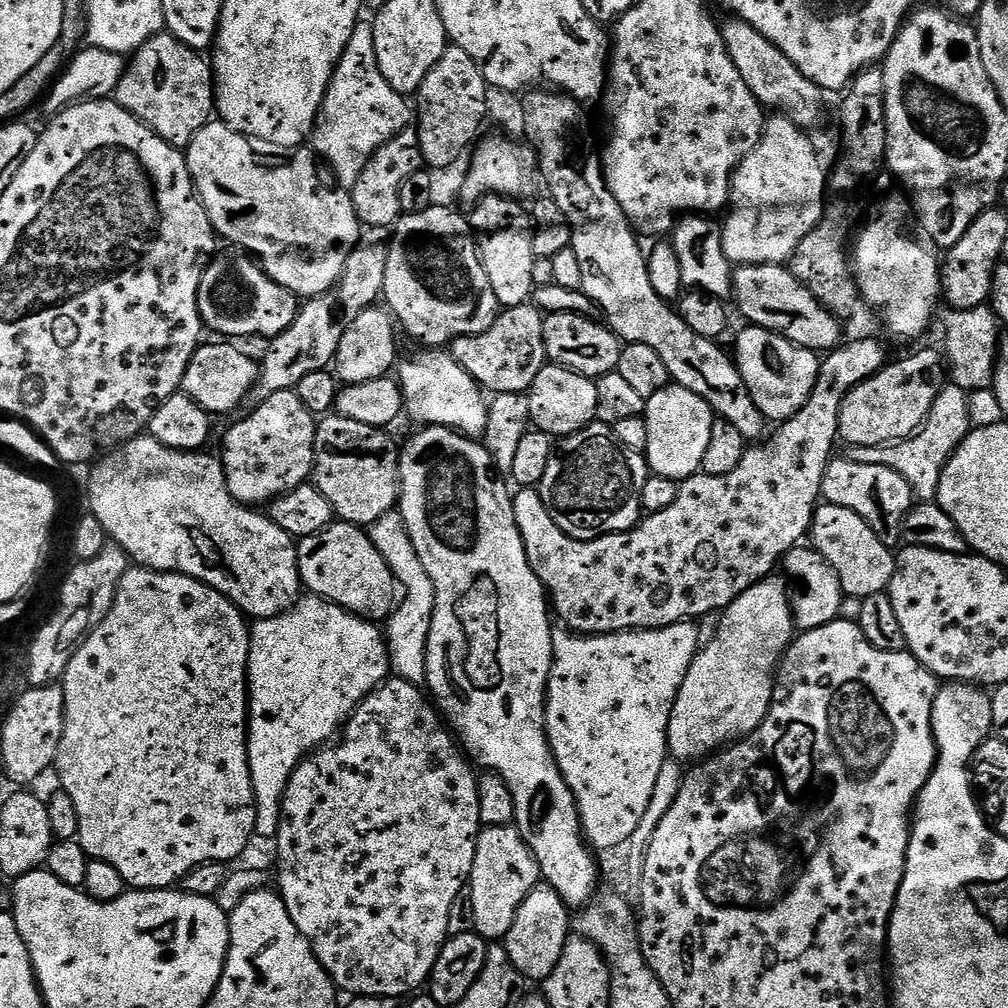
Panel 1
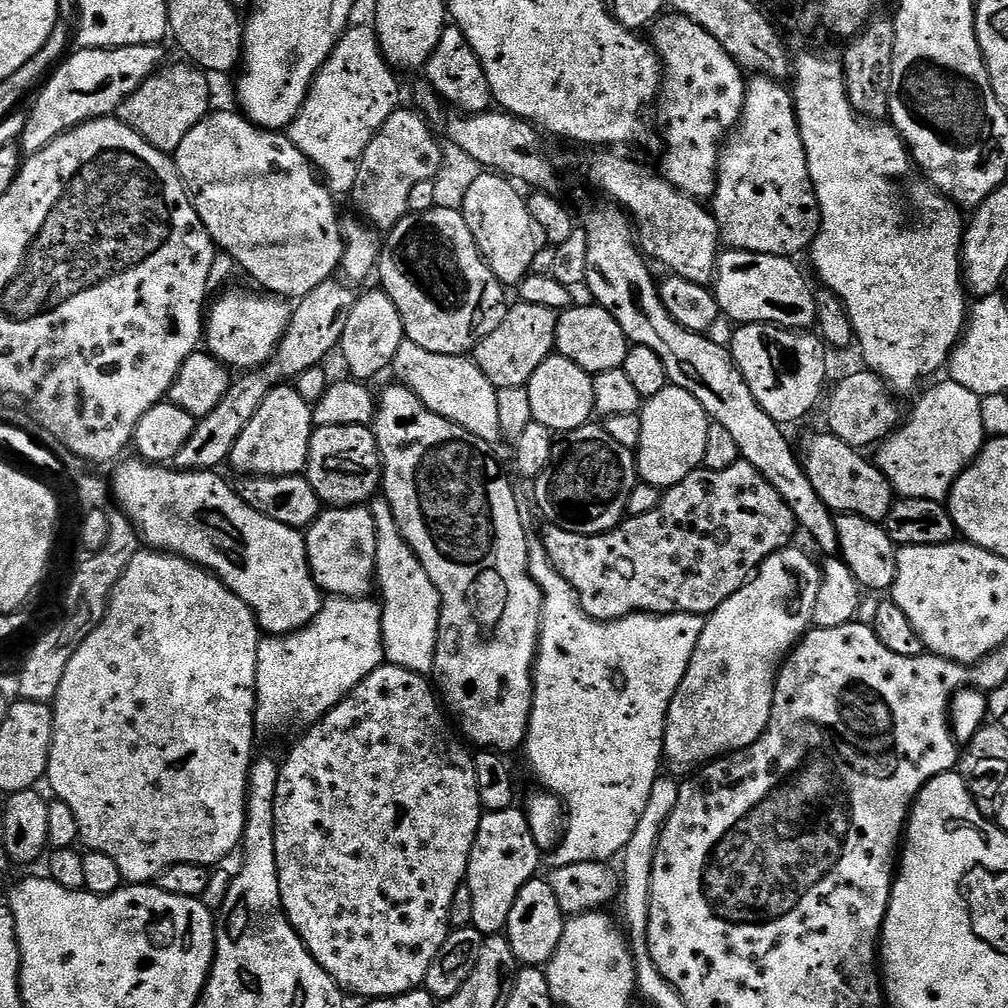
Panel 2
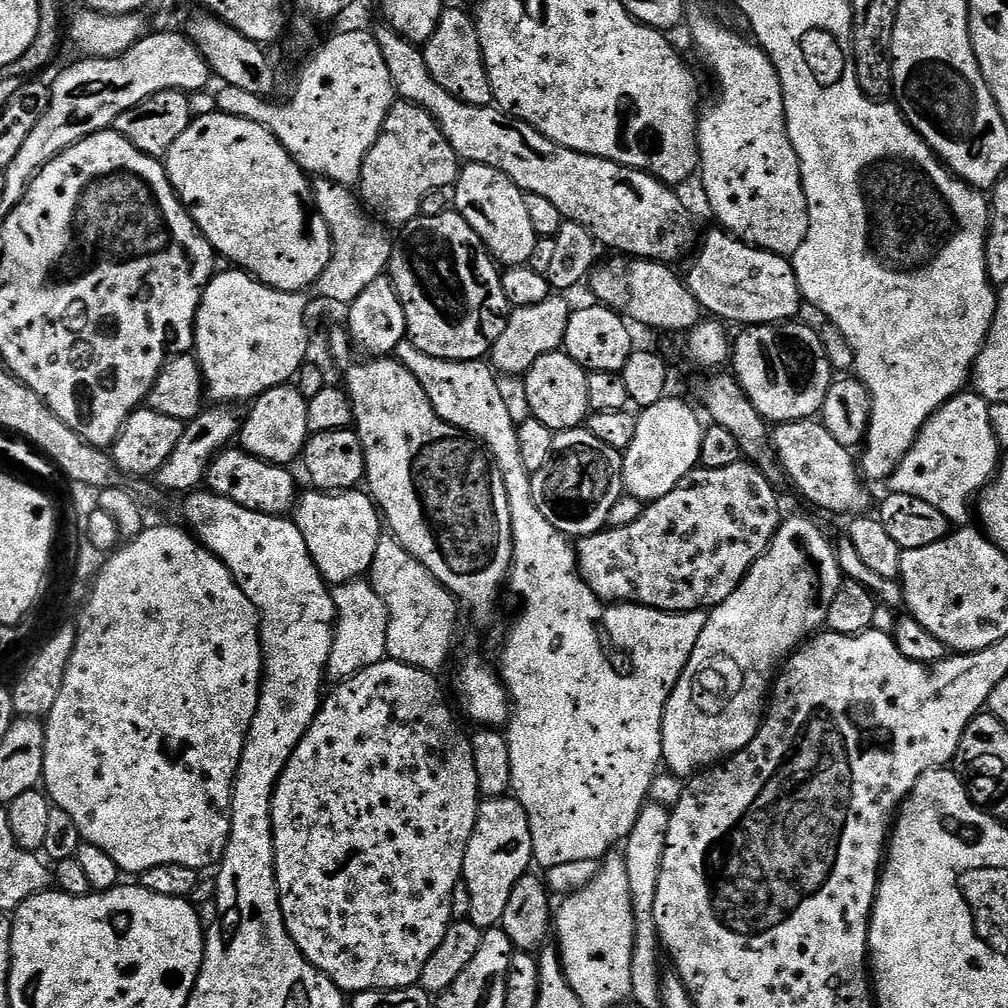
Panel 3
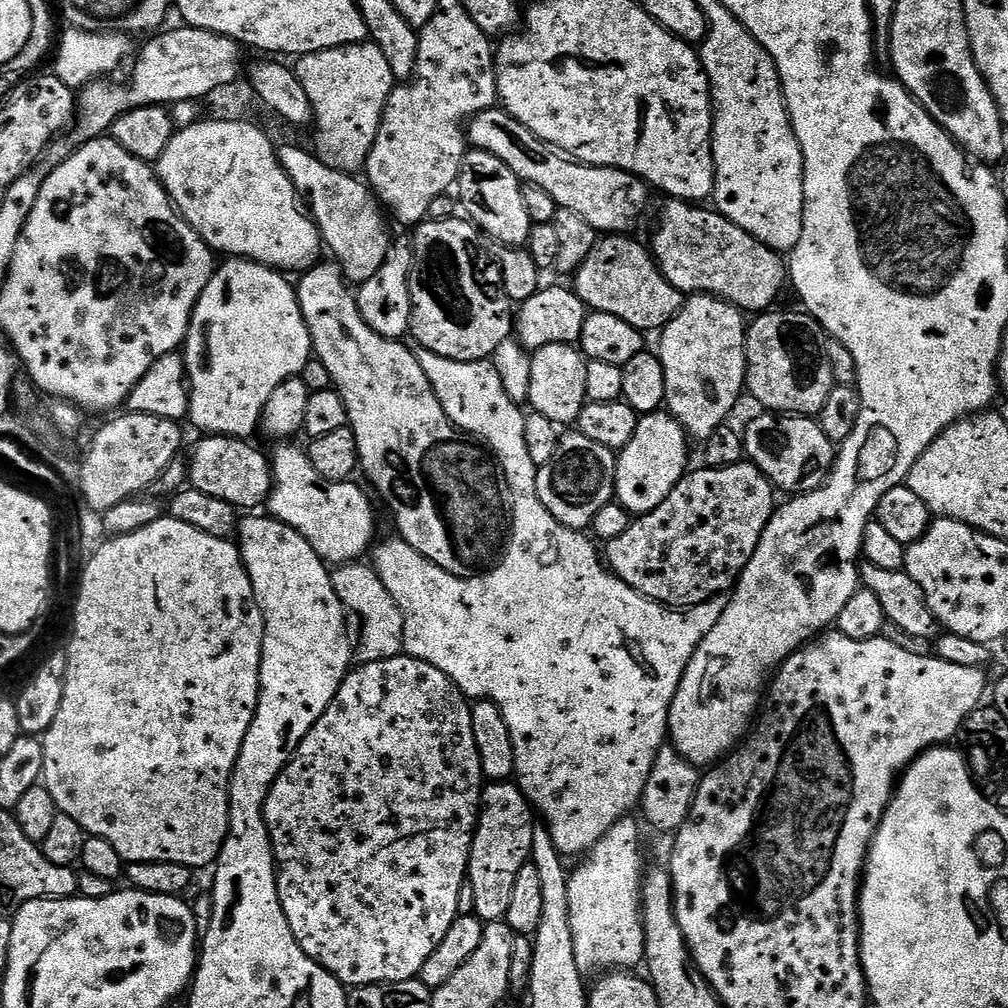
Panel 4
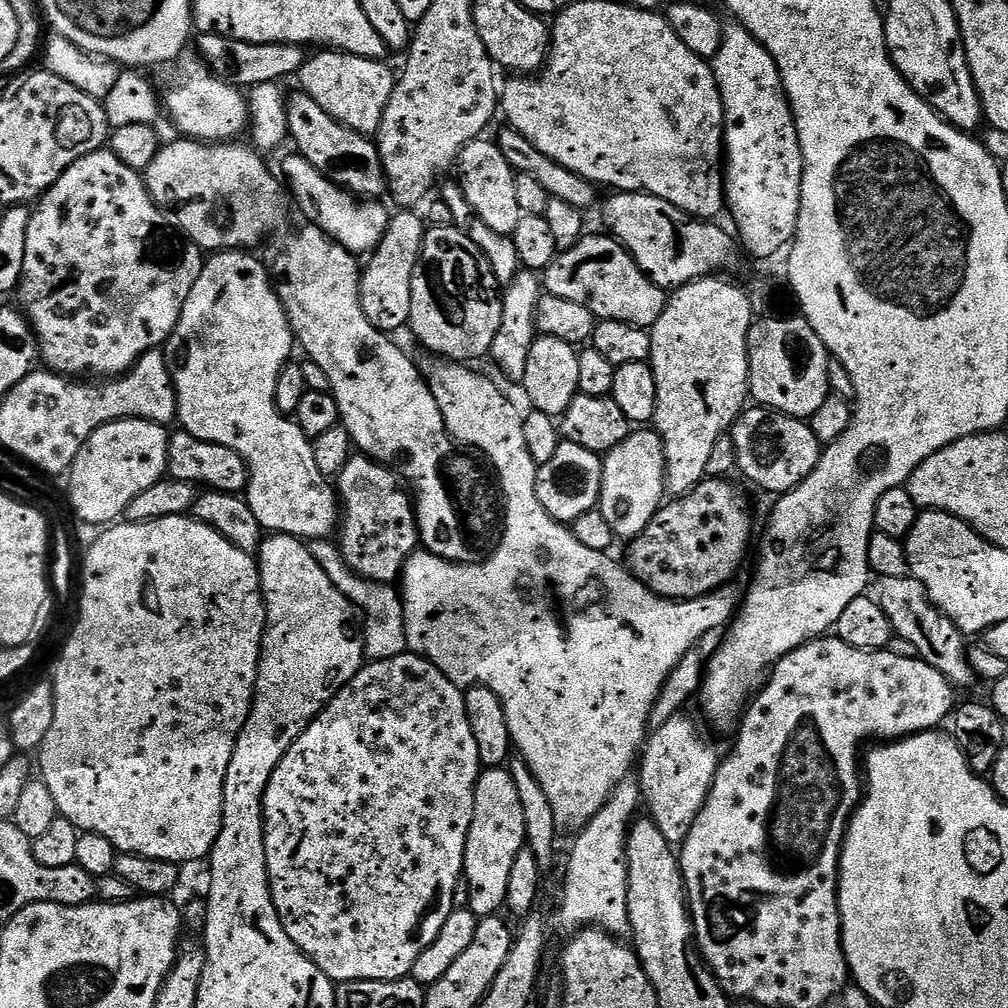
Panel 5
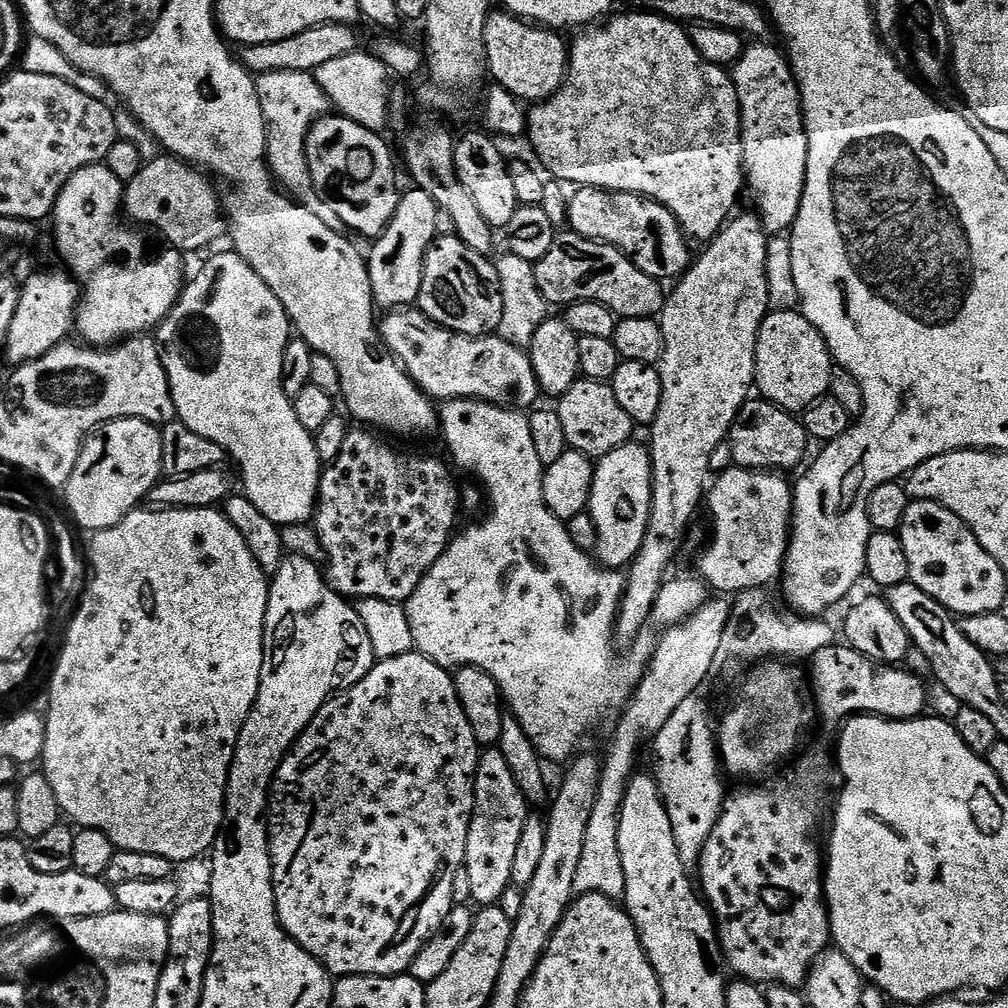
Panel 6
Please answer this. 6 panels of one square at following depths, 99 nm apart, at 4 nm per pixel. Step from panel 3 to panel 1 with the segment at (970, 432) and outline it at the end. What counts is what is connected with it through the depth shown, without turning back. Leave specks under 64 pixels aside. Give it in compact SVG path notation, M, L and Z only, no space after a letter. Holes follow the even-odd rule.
M948 384L941 387L924 423L911 436L886 445L848 446L843 449L845 452L842 452L842 456L845 460L881 464L890 466L890 470L898 470L898 474L902 474L902 478L906 478L906 482L910 482L913 493L921 501L928 502L936 495L936 482L944 461L948 459L952 449L968 435L969 431L967 393L965 389Z

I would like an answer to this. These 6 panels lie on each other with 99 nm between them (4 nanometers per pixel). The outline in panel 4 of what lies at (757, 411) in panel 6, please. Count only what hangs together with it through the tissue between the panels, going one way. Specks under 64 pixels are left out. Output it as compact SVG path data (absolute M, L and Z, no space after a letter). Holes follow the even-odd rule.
M760 414L742 428L744 437L744 455L756 467L757 473L765 476L773 489L780 488L784 494L803 494L821 488L832 470L832 461L836 459L837 449L830 438L820 429L819 423L811 416L795 414Z

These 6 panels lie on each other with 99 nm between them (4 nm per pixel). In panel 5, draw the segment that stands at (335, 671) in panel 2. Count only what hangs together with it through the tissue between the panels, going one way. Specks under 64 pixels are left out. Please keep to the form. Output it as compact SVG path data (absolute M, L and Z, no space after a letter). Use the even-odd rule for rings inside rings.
M331 539L311 541L308 549L310 554L314 554L318 566L326 570L326 578L334 582L336 589L351 602L353 608L362 617L365 657L369 661L374 661L405 655L409 647L404 629L404 601L401 593L391 584L379 584L366 579L365 576L359 576L344 561L344 555Z

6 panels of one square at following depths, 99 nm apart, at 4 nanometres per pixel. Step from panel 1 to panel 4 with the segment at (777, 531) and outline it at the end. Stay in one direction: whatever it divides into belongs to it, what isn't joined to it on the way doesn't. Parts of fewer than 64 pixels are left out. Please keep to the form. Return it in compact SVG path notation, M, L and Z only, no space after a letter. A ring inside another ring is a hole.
M751 462L725 468L697 468L697 472L692 470L684 475L657 508L633 519L626 534L607 541L602 548L608 571L640 596L653 600L655 604L663 604L668 610L693 608L731 593L754 550L758 550L758 542L778 504L778 500L772 497L772 484L757 473Z

